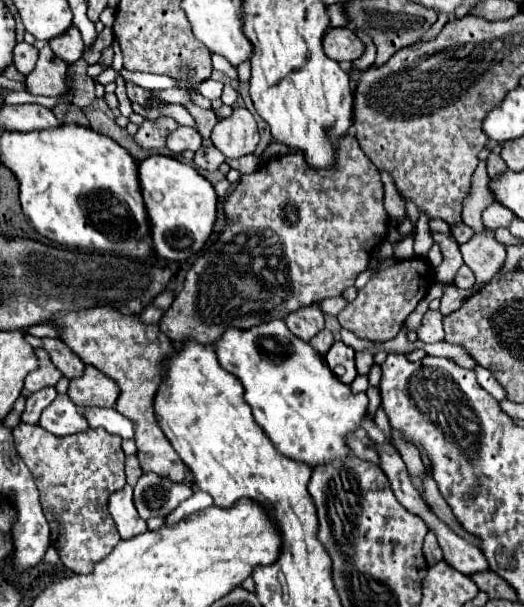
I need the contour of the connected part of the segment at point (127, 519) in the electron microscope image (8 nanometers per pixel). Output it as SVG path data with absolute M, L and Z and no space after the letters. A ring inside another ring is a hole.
M125 486L123 490L111 494L109 498L109 514L113 516L119 536L123 540L143 534L147 530L147 523L137 514L133 506L133 488Z

